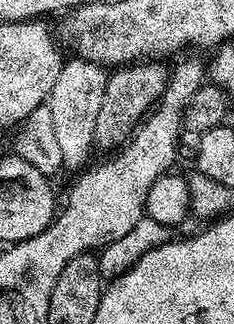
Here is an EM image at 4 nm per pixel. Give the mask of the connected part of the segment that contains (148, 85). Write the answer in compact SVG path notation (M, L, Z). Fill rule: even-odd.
M144 59L116 68L107 78L105 95L97 113L94 146L103 153L117 149L134 132L135 127L163 97L170 77L168 66L157 59Z

